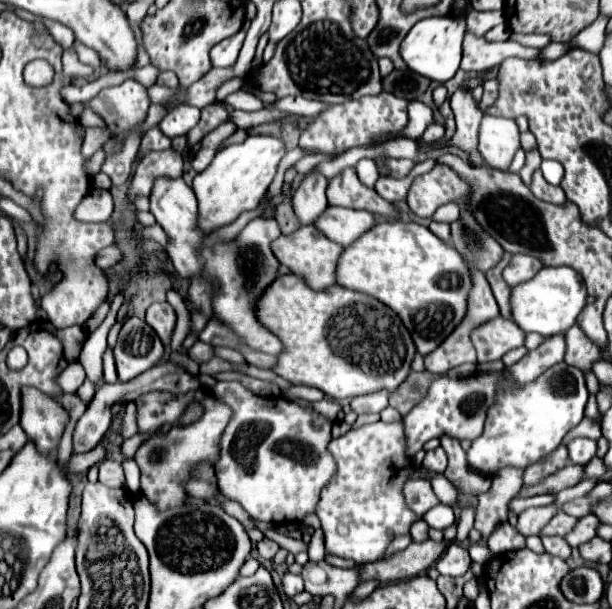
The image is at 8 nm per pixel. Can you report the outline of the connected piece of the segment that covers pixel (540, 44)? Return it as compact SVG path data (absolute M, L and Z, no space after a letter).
M512 33L509 40L514 40L523 46L543 48L551 42L548 35Z

